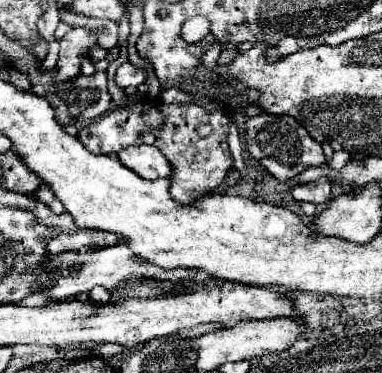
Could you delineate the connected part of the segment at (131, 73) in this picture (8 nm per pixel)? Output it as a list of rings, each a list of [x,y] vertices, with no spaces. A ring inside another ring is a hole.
[[[125,62],[117,68],[117,74],[115,74],[115,82],[117,86],[121,88],[127,88],[127,86],[139,86],[143,84],[145,80],[145,70],[141,68],[135,68],[131,62]]]

